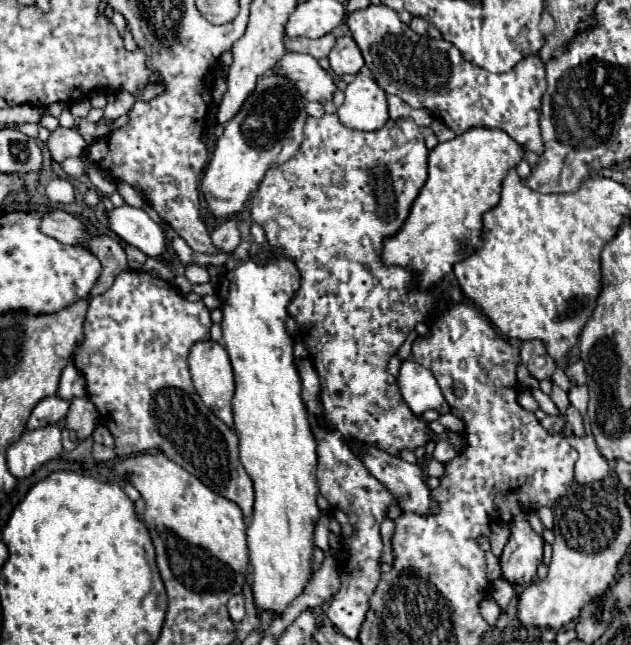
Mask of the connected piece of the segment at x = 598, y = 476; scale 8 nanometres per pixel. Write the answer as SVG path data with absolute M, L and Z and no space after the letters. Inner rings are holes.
M586 430L586 438L572 438L570 446L578 452L578 460L576 460L576 468L574 468L574 478L580 484L588 484L588 482L596 482L602 480L608 472L610 466L606 462L606 458L600 454L600 450L596 448L594 436L590 430Z

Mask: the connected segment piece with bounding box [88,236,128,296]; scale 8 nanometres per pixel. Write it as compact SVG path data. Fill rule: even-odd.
M90 236L88 250L102 262L102 274L90 292L90 296L98 296L100 292L106 292L112 286L120 272L128 270L128 258L122 244L108 236Z

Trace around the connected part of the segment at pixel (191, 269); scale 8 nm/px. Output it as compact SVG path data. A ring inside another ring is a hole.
M186 266L186 278L192 284L206 284L206 282L210 282L210 274L202 266Z

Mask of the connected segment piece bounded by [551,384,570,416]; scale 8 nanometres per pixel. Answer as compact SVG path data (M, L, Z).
M555 384L552 385L551 399L554 401L558 407L560 414L565 416L566 409L570 405L568 394L561 390Z

